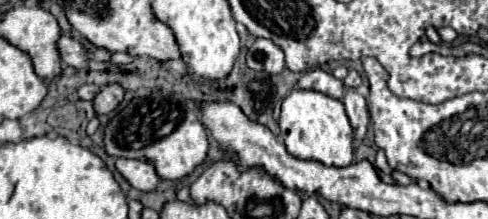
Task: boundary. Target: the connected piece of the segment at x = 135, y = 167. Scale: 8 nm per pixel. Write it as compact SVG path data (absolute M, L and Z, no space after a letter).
M116 159L116 169L128 179L128 183L140 191L154 191L160 177L150 165L150 161L138 161L138 159Z

